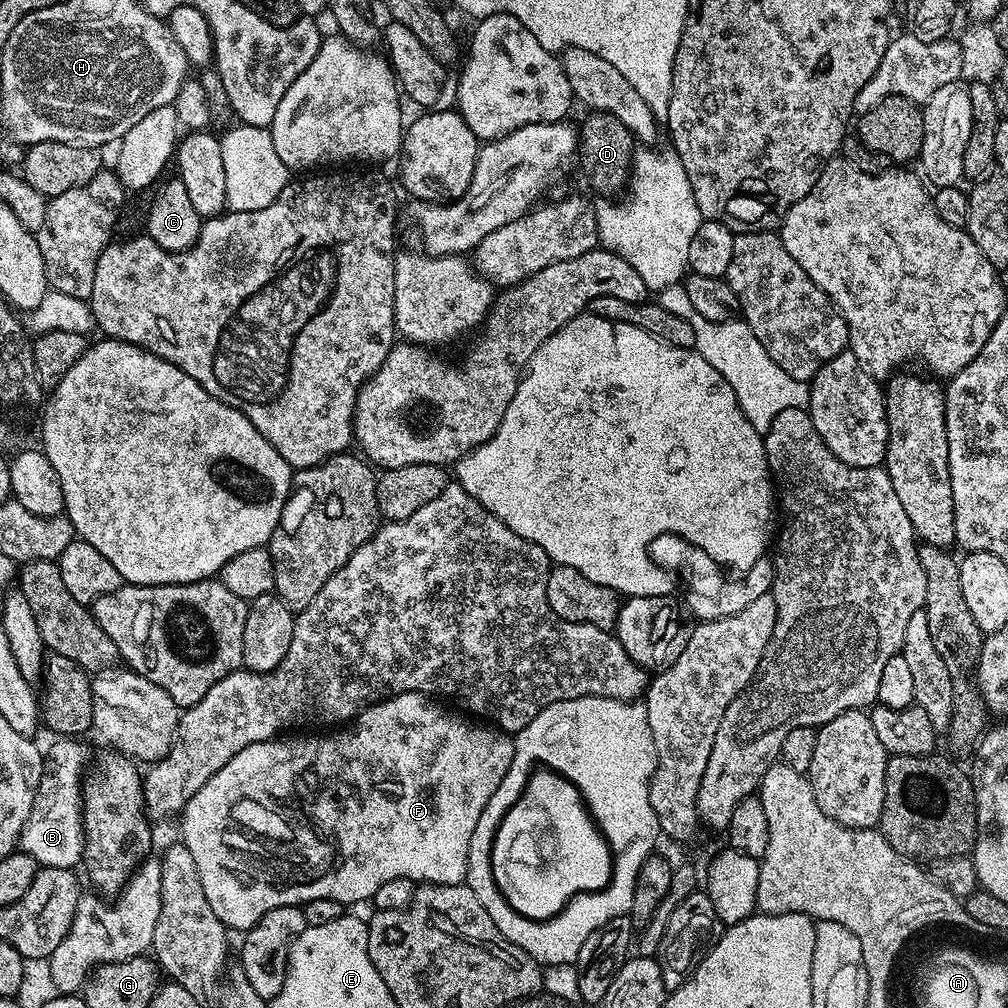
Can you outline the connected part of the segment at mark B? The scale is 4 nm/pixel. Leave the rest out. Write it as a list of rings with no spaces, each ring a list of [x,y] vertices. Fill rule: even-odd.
[[[56,738],[46,748],[44,777],[38,786],[30,818],[20,835],[19,851],[28,852],[37,865],[46,868],[75,869],[84,854],[84,809],[82,777],[90,764],[88,748],[76,738]]]

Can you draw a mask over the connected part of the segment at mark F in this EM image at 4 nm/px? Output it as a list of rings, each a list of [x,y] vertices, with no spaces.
[[[398,692],[386,700],[368,705],[347,726],[329,731],[332,732],[329,736],[292,734],[289,735],[292,736],[289,740],[273,738],[251,744],[234,754],[234,758],[230,758],[230,762],[226,762],[226,766],[222,766],[222,770],[218,770],[218,774],[214,774],[210,782],[206,782],[206,786],[202,786],[202,790],[192,795],[179,817],[180,832],[184,835],[181,836],[182,843],[194,857],[194,866],[198,866],[198,878],[202,878],[202,890],[206,890],[206,902],[210,902],[210,910],[218,914],[225,928],[233,933],[244,934],[268,910],[282,906],[302,906],[314,898],[330,898],[345,906],[356,904],[359,900],[368,902],[378,886],[391,882],[393,878],[406,878],[421,885],[465,883],[470,834],[474,834],[474,826],[478,826],[478,818],[482,818],[486,802],[494,798],[494,790],[502,786],[502,778],[506,778],[510,770],[516,741],[509,733],[502,732],[495,726],[485,726],[459,711],[447,712],[443,706],[445,707],[443,703],[423,692]]]

